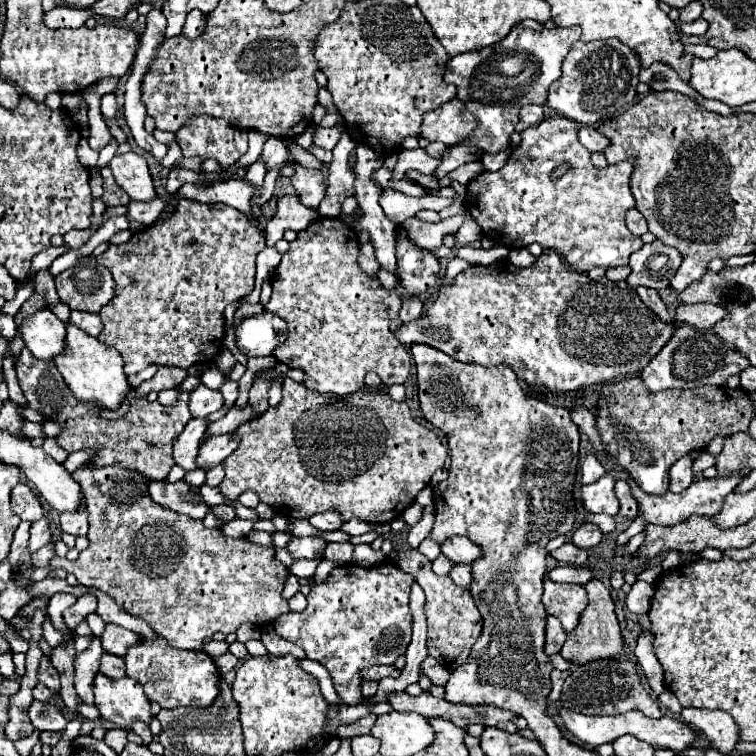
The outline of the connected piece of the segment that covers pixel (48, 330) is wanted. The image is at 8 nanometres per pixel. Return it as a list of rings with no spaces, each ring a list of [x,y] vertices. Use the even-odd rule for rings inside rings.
[[[40,309],[40,313],[24,319],[20,323],[20,335],[36,359],[52,361],[56,353],[64,351],[66,327],[50,309]]]

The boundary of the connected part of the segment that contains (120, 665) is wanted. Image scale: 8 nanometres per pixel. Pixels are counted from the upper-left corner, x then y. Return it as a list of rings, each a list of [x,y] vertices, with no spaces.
[[[104,653],[100,659],[100,673],[110,679],[122,679],[124,677],[124,659]]]

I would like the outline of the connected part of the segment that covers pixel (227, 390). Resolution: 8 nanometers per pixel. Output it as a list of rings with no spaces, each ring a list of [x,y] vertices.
[[[226,379],[224,381],[224,385],[220,387],[220,393],[224,395],[224,407],[232,407],[234,405],[234,401],[238,399],[238,383],[236,381],[230,381],[230,379]]]

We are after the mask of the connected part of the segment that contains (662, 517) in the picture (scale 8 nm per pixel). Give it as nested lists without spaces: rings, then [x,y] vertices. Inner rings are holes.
[[[730,473],[730,475],[716,475],[712,479],[702,479],[702,481],[696,481],[692,483],[688,489],[684,489],[682,493],[672,493],[672,491],[666,491],[664,495],[650,495],[650,493],[644,493],[636,481],[632,481],[632,477],[628,477],[628,485],[632,487],[632,493],[640,505],[640,513],[646,517],[648,523],[660,523],[660,525],[676,525],[676,523],[684,523],[688,521],[690,515],[716,515],[720,513],[722,509],[722,503],[724,503],[724,497],[728,493],[732,493],[736,489],[736,485],[742,481],[744,473]]]

